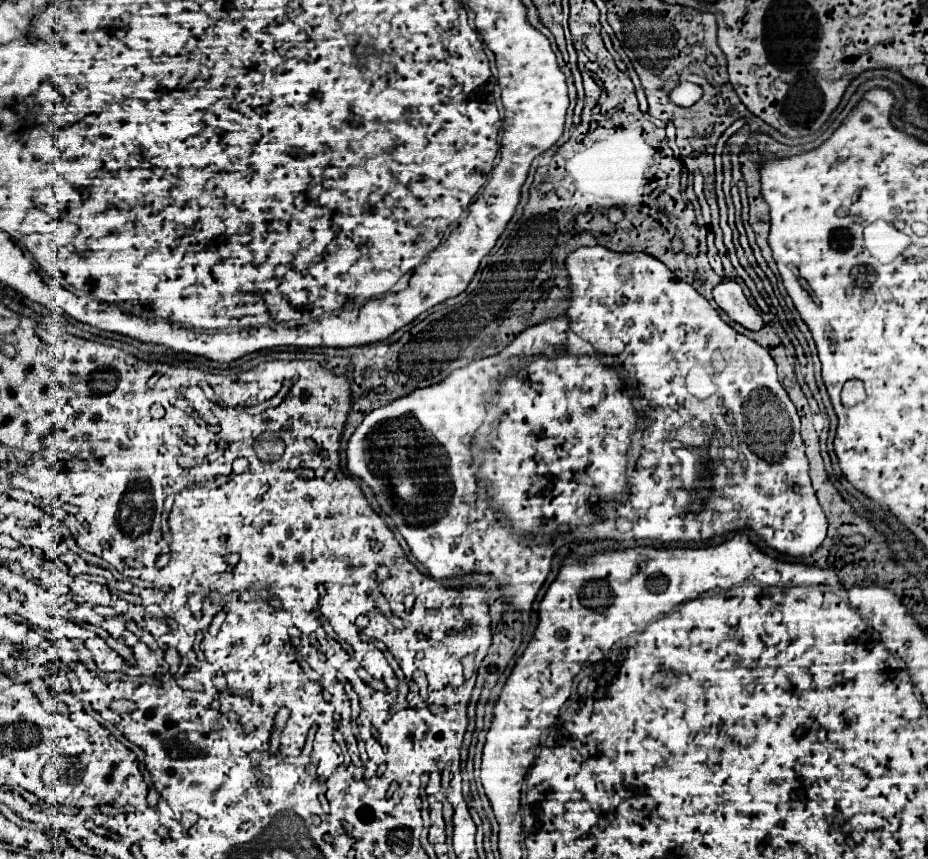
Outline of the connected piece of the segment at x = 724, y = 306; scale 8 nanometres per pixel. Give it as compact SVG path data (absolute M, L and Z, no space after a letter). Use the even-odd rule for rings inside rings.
M736 281L720 283L714 287L714 301L722 311L730 315L732 321L740 323L742 327L750 331L760 331L764 327L762 315L748 303L748 299L742 293L742 287Z

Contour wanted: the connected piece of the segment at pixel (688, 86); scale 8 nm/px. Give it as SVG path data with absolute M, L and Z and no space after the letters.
M678 83L672 91L670 91L670 101L678 107L690 107L694 105L696 101L700 101L702 97L702 87L700 85L694 85L694 83Z

